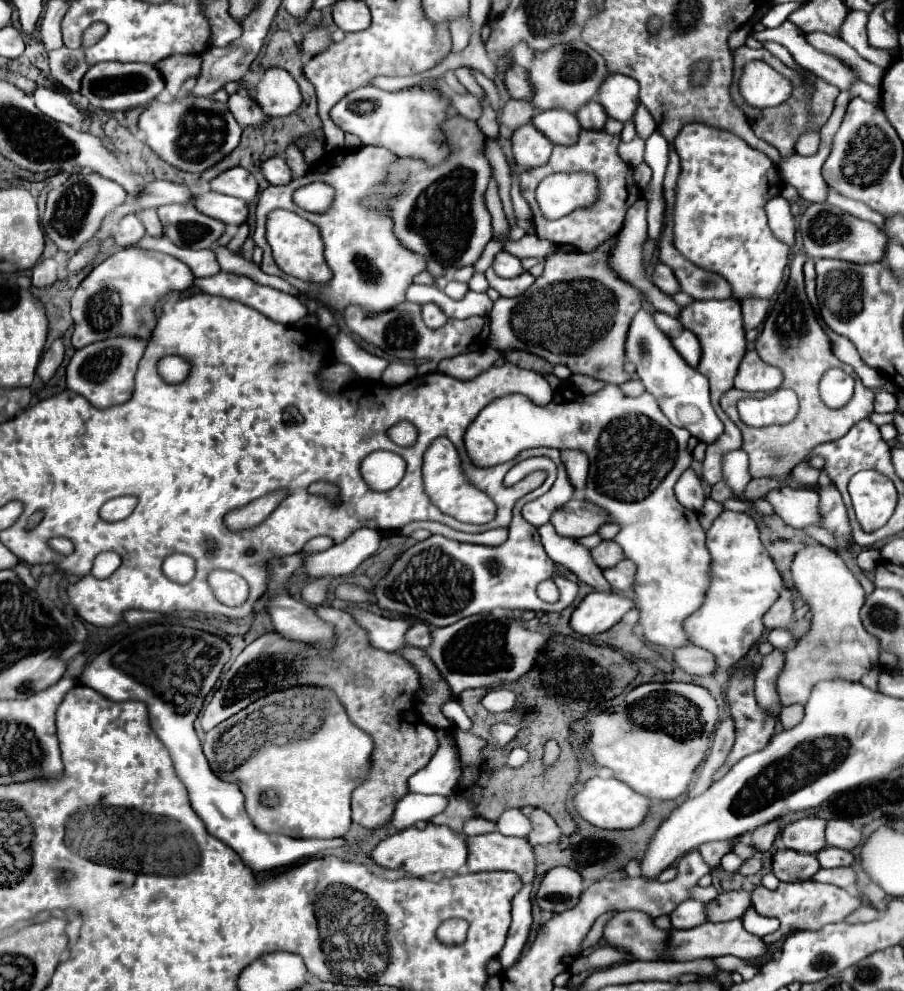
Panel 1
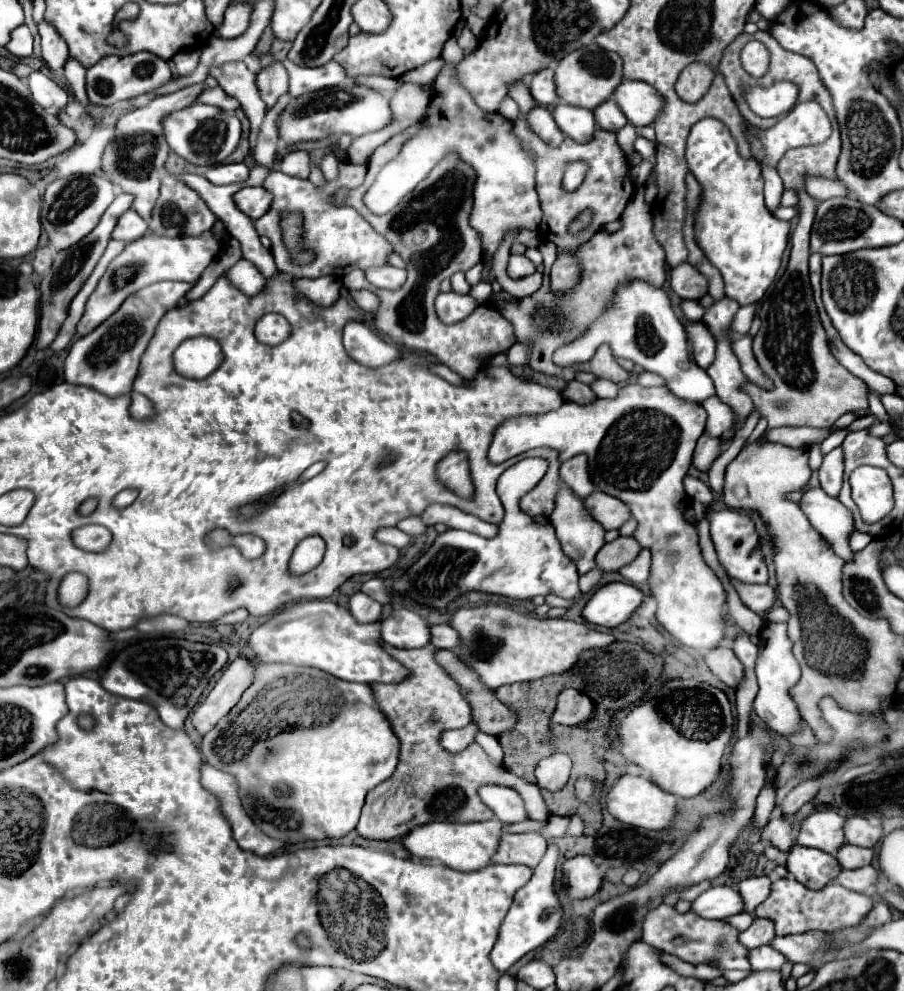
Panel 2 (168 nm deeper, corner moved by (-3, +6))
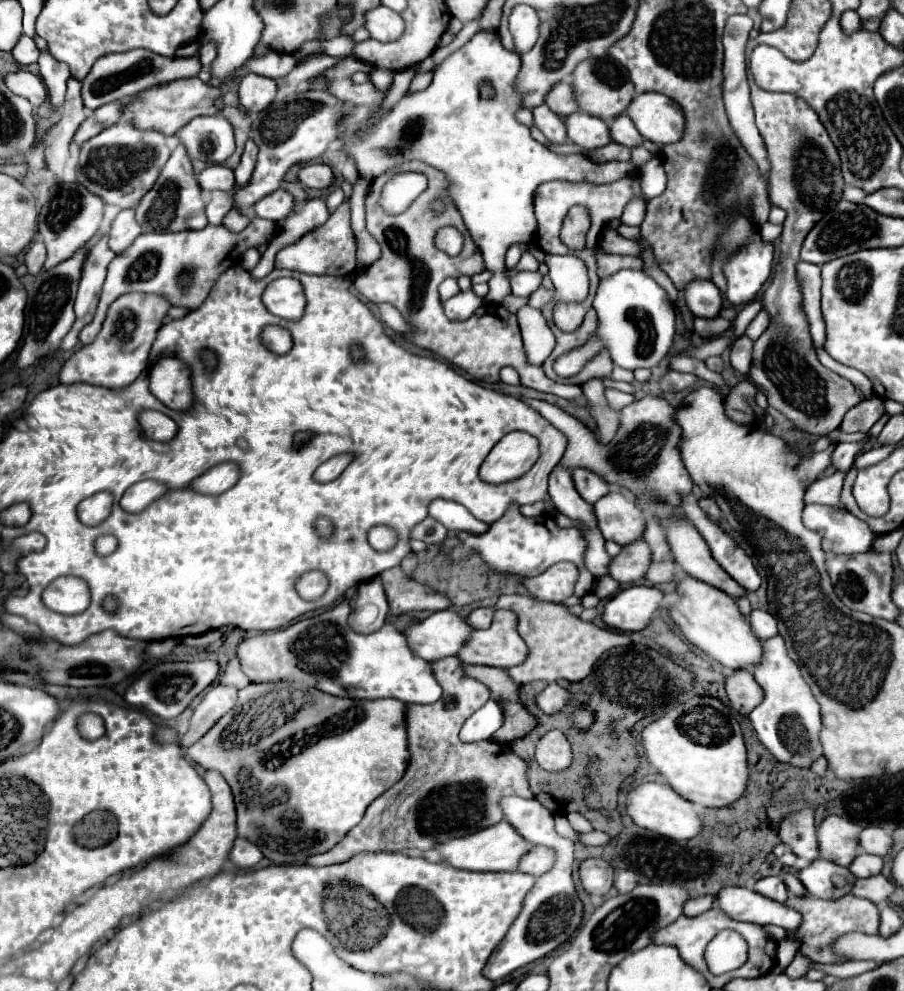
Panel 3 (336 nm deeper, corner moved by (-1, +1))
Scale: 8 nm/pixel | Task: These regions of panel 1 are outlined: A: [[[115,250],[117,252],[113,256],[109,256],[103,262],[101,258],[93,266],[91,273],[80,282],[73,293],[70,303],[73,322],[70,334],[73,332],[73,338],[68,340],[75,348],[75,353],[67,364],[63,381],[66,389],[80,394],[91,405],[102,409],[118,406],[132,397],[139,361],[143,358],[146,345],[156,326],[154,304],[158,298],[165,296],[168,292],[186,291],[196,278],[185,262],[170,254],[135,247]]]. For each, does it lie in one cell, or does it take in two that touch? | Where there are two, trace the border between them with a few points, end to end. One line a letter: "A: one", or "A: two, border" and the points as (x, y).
A: two, border (147, 341), (142, 336), (120, 334), (99, 339), (75, 349)

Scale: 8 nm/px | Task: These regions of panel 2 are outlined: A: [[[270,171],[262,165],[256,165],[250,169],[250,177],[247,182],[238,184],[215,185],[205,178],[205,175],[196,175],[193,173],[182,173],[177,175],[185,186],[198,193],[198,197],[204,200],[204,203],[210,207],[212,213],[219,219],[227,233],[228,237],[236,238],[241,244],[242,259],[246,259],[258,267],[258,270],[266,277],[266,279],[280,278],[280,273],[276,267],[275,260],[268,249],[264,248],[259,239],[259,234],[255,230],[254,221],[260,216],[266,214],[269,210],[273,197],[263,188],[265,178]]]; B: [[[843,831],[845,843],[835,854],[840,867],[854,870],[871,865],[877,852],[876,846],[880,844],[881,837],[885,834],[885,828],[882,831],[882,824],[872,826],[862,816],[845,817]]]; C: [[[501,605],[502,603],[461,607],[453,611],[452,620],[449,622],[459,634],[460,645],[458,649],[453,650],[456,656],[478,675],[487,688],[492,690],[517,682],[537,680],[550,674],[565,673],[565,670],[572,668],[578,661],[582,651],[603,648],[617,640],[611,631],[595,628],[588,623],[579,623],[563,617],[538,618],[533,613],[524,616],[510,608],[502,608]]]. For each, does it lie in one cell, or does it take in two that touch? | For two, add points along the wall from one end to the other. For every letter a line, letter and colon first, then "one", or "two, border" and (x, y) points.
A: two, border (262, 187), (244, 186), (232, 197), (233, 203), (253, 221)
B: two, border (845, 843), (860, 846), (875, 848)
C: one

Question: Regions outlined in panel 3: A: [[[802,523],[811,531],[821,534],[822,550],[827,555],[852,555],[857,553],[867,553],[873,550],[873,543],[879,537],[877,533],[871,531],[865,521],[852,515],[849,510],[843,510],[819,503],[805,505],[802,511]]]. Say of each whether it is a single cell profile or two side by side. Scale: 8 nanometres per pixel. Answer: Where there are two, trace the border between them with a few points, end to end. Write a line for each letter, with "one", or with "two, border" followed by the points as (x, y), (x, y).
A: one

